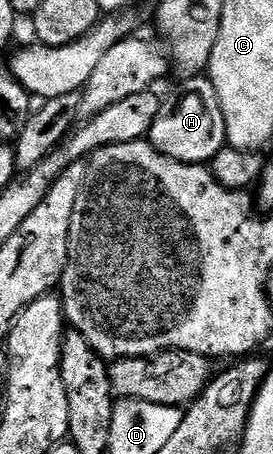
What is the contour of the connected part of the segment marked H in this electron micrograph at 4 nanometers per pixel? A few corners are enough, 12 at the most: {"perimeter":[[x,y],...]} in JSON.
{"perimeter":[[207,76],[160,106],[147,140],[203,165],[225,149],[226,119]]}

